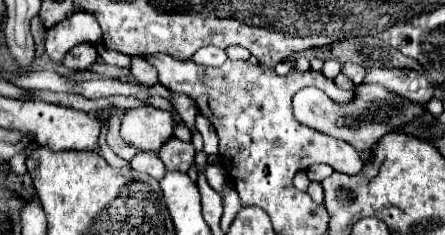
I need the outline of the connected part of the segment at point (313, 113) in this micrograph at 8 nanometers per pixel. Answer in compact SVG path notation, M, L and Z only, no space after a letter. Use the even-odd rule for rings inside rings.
M362 83L360 87L356 87L356 95L352 99L352 103L348 105L338 105L334 103L330 97L324 95L324 91L316 89L316 87L306 87L300 89L294 95L294 117L320 133L344 139L348 145L354 145L354 149L358 149L358 155L362 157L364 165L372 163L372 151L376 141L380 141L386 133L394 131L398 125L406 125L406 121L414 121L414 117L418 117L418 113L426 113L426 107L422 103L414 103L414 101L406 101L404 97L400 99L398 95L390 93L388 89L384 89L384 85L374 85L374 83ZM380 111L388 113L386 119L376 121L376 113L380 115Z

